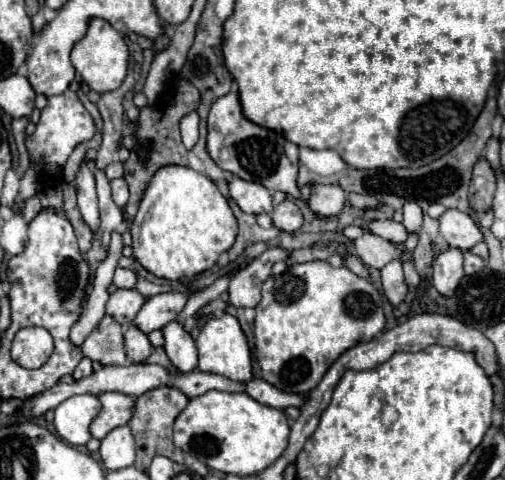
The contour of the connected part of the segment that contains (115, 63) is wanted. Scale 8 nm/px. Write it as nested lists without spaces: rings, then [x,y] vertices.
[[[101,18],[89,20],[85,36],[71,50],[71,62],[75,70],[83,76],[85,84],[95,92],[117,90],[127,74],[127,60],[129,60],[129,50],[123,36],[107,20]]]

